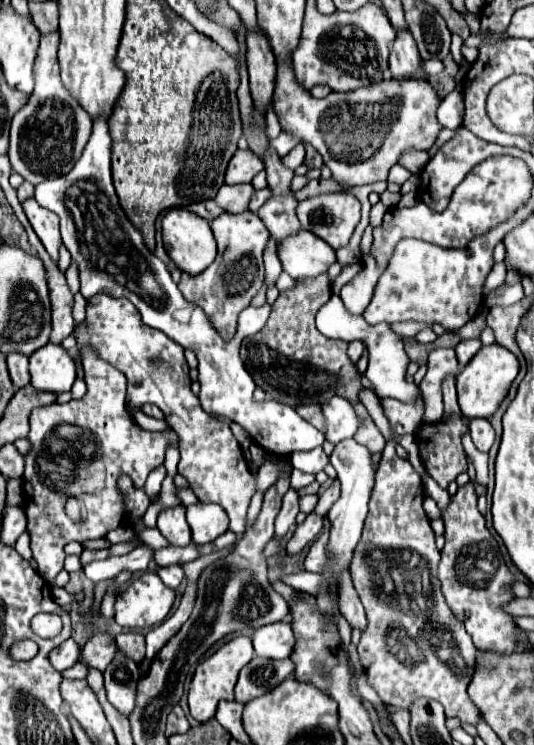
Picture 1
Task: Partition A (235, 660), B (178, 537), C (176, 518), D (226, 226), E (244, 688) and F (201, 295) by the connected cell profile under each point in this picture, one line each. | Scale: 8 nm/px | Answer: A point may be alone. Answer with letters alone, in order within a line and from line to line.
A
B C
D F
E

